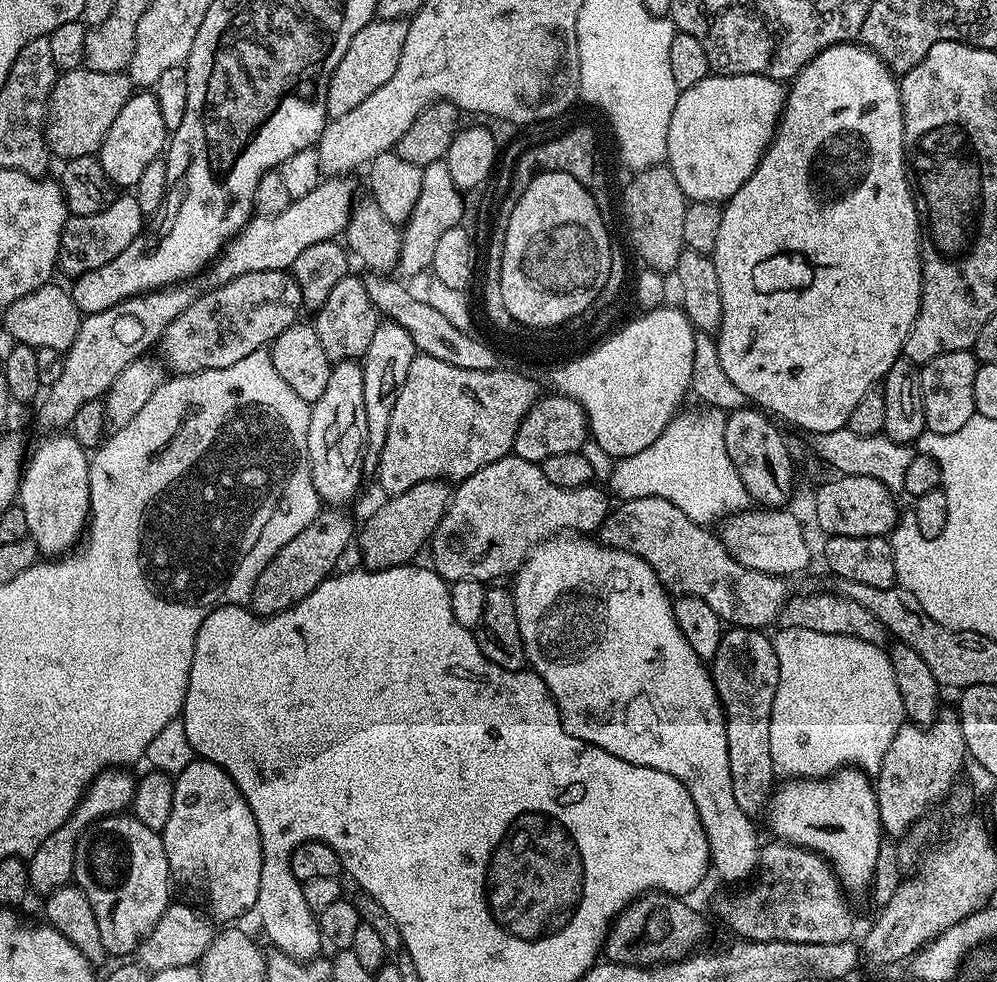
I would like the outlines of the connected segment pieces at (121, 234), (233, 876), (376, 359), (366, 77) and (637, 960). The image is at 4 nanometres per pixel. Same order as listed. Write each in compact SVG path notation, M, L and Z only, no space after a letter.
M132 194L117 195L105 208L98 210L98 214L69 215L62 226L57 269L61 273L64 271L68 278L90 274L90 270L98 270L98 266L106 266L106 262L118 258L118 254L122 254L122 250L126 250L126 246L130 246L130 242L134 242L145 227L146 217L142 214L142 206L138 206Z
M193 758L190 766L177 774L174 778L174 806L170 806L170 818L166 818L162 835L171 879L193 888L204 899L203 907L213 921L236 922L239 916L246 915L255 904L257 907L262 896L260 883L266 879L258 822L246 798L242 798L238 786L222 765Z
M389 320L377 323L374 337L362 358L362 399L366 401L366 442L363 467L375 470L380 465L382 446L386 446L386 430L390 430L390 413L394 402L398 402L398 390L406 382L406 373L410 371L410 362L417 355L410 334L402 326Z
M372 19L350 42L346 54L342 54L342 62L328 79L328 89L324 95L324 110L331 118L342 118L358 106L358 102L366 102L378 86L384 85L398 70L398 58L402 54L402 46L406 42L408 25L403 20L377 20Z
M658 891L645 892L644 895L636 897L612 921L608 937L604 940L603 955L611 963L629 966L660 966L665 962L675 962L693 955L701 947L700 939L704 936L704 920L687 904L688 902L687 899L679 896L670 896L666 892Z

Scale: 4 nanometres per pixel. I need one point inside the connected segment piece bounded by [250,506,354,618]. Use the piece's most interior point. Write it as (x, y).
(309, 558)

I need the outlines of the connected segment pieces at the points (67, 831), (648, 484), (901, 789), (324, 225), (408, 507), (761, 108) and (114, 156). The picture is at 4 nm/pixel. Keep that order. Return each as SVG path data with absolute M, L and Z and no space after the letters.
M108 768L93 778L80 800L80 805L72 811L70 818L66 818L66 822L62 822L62 826L54 830L54 834L50 834L50 838L46 838L42 846L38 846L38 850L34 850L31 856L27 857L30 888L33 893L47 894L69 883L72 880L74 854L80 835L96 820L123 813L131 805L132 796L136 793L137 777L128 772L131 771Z
M716 410L681 411L646 450L621 456L612 468L610 492L617 501L634 498L666 498L686 518L705 526L715 525L749 507L750 497L724 445L724 416Z
M941 711L931 726L905 722L900 725L898 734L894 734L894 742L890 742L890 750L882 758L880 771L875 773L874 787L876 790L876 805L880 815L880 827L883 835L888 838L901 838L924 818L957 783L960 771L966 761L966 749L962 738L962 726L959 715L955 711Z
M334 176L321 179L310 194L292 201L282 214L277 216L253 215L252 219L233 236L212 261L207 269L206 282L208 288L217 288L242 274L254 274L262 270L278 270L283 272L291 269L294 258L306 250L306 246L314 246L314 242L336 240L348 226L352 216L354 195L352 196L351 179Z
M442 480L418 482L418 486L410 486L410 490L402 490L402 494L387 497L381 508L376 508L368 516L368 521L358 528L358 544L360 540L360 556L364 559L363 567L368 570L378 568L397 568L403 564L411 564L420 551L432 539L432 531L438 526L440 519L446 514L448 504L452 500L453 489Z
M710 74L698 86L690 86L677 95L674 114L670 114L666 164L689 201L727 202L754 174L776 135L785 95L781 81L754 74Z
M148 90L137 91L126 102L126 106L122 106L118 118L114 118L114 126L110 126L104 145L100 147L98 159L106 178L117 189L135 189L146 166L161 159L169 139L170 133L162 122L162 110L158 110L155 95Z

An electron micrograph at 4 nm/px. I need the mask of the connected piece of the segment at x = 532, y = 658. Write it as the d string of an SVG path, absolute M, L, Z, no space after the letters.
M561 534L550 540L541 540L528 553L524 565L514 573L512 582L510 591L514 598L514 610L518 614L518 630L522 634L525 661L530 665L531 671L540 676L542 682L546 682L550 694L555 698L556 709L566 734L587 744L598 746L606 750L606 754L614 754L614 758L622 758L622 762L630 762L634 766L646 766L650 770L662 770L662 774L670 774L670 778L678 778L678 782L686 786L690 798L694 798L694 806L698 810L698 818L706 834L711 871L717 872L724 880L745 879L744 881L747 881L757 871L762 840L756 837L756 828L752 825L755 824L753 817L747 816L742 806L734 802L734 782L730 782L730 758L726 750L724 711L712 681L709 665L701 660L698 654L694 654L690 642L686 642L684 632L676 621L673 601L669 593L664 591L662 582L656 577L652 567L642 558L626 550L609 548L607 544L601 544L599 539L589 538L584 534Z

